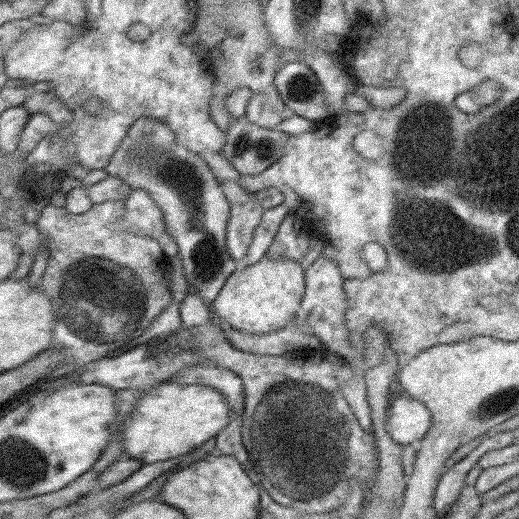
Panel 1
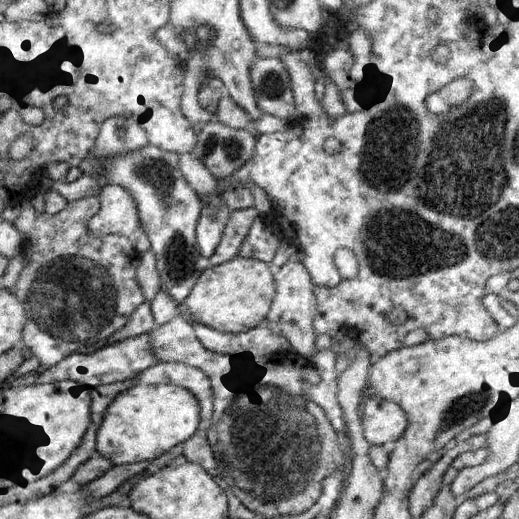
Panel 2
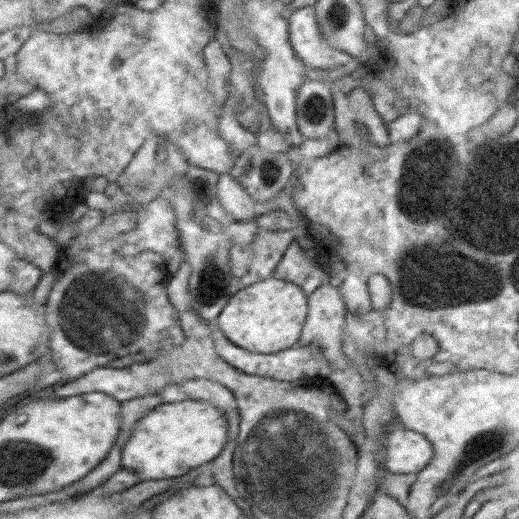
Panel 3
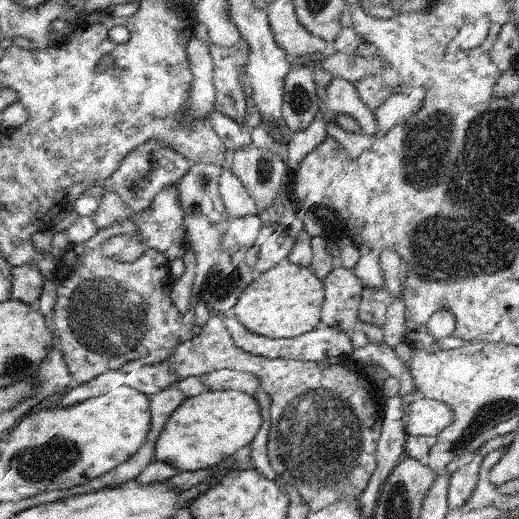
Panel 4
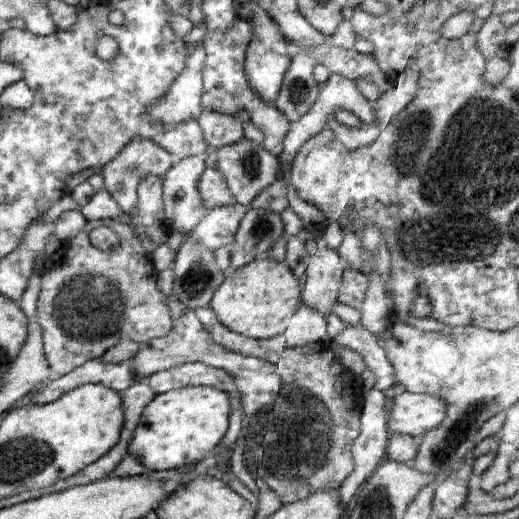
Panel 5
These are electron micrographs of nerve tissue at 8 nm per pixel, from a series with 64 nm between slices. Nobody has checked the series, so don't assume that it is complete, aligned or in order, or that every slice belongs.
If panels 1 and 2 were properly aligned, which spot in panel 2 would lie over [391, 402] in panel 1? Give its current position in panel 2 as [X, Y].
[363, 404]

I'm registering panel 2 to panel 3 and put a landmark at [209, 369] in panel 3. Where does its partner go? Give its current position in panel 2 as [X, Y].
[180, 350]

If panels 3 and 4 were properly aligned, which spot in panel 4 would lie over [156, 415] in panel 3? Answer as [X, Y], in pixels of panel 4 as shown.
[183, 408]

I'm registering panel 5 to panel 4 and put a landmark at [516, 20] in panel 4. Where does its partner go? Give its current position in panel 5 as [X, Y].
[503, 9]

